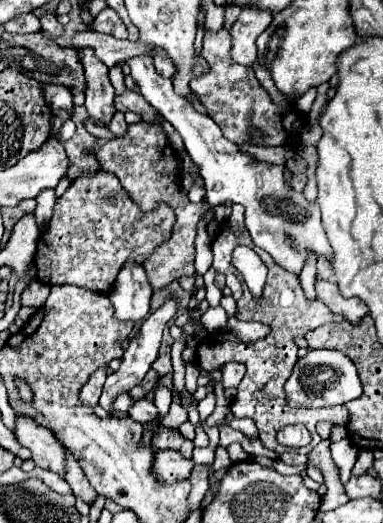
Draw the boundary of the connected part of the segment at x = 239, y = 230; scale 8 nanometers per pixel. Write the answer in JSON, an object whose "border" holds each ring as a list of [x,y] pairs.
{"border":[[[233,205],[233,213],[227,221],[223,221],[221,231],[217,233],[213,241],[213,267],[217,273],[237,273],[237,269],[231,263],[231,253],[237,245],[253,245],[253,239],[249,237],[249,231],[245,229],[245,209],[241,205]]]}

